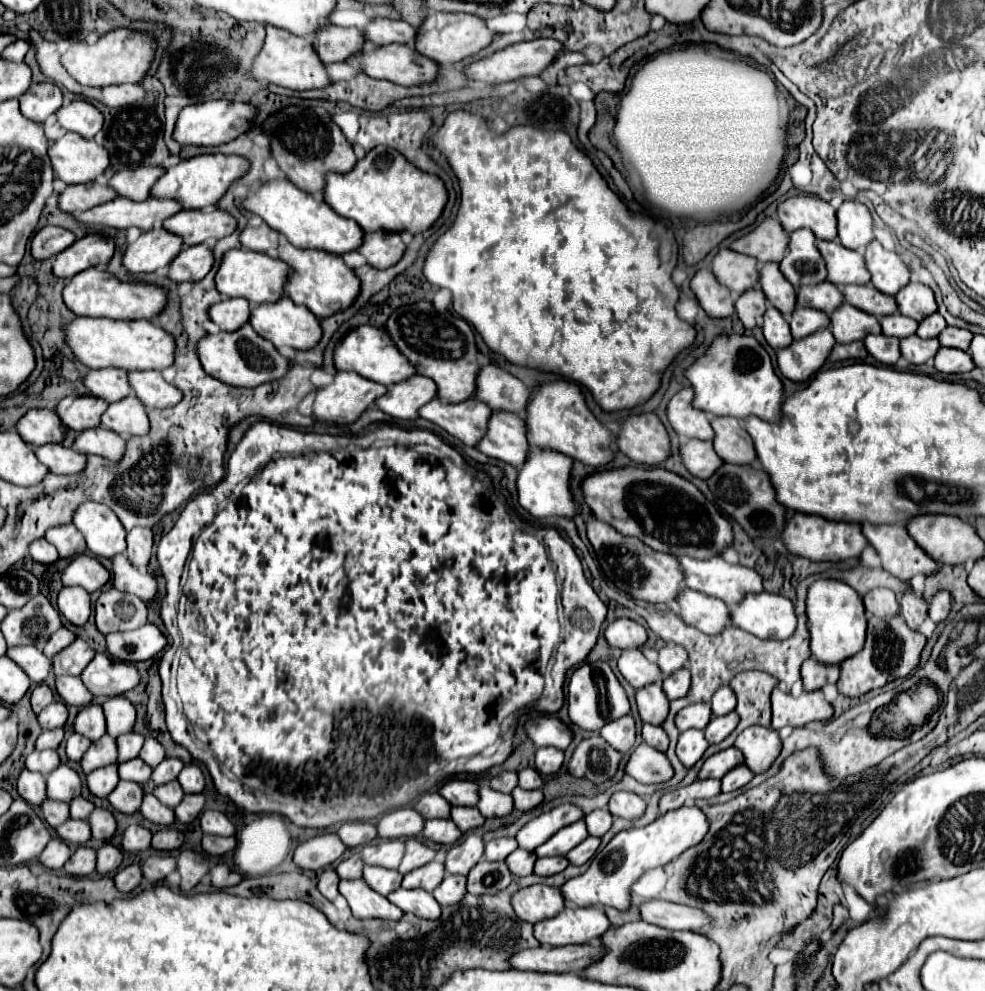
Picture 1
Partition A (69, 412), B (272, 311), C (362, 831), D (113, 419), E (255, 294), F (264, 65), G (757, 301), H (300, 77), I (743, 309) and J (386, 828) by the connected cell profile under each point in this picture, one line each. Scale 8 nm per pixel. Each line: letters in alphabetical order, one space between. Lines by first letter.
A
B
C
D
E
F H
G I
J

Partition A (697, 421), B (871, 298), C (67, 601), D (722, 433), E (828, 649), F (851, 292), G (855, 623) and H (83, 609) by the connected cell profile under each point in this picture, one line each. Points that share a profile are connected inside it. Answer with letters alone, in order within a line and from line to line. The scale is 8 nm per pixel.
A
B F
C H
D
E G

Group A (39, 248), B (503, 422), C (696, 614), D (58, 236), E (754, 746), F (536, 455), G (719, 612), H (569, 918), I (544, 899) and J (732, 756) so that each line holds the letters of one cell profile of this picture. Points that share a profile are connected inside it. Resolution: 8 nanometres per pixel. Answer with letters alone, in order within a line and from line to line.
A D
B
C G
E
F
H
I
J

